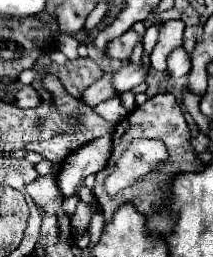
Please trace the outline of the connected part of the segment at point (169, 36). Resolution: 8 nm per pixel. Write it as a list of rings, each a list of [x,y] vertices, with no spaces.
[[[181,19],[177,21],[165,21],[161,27],[161,35],[159,41],[151,53],[151,67],[157,71],[165,71],[167,67],[167,57],[179,49],[179,45],[183,45],[183,29],[185,23]]]

